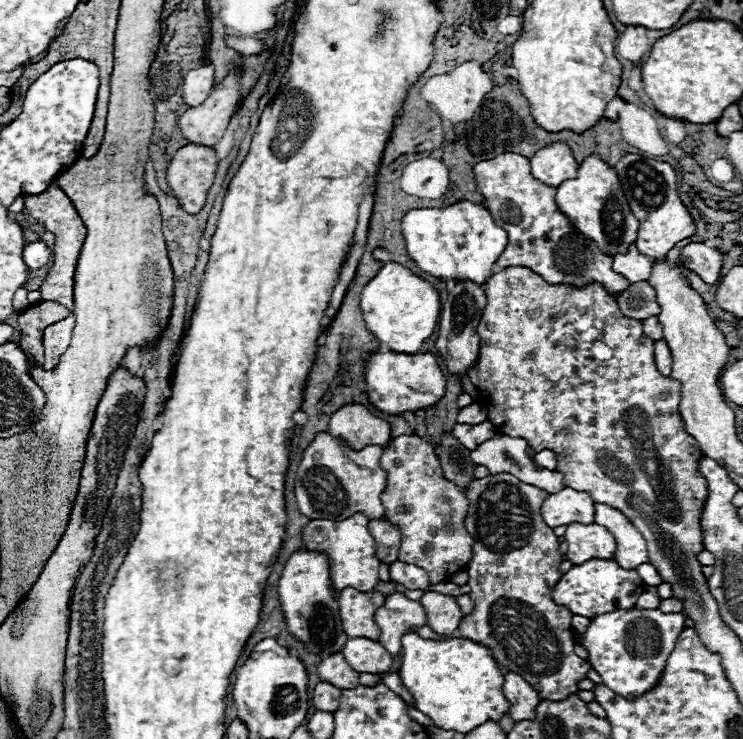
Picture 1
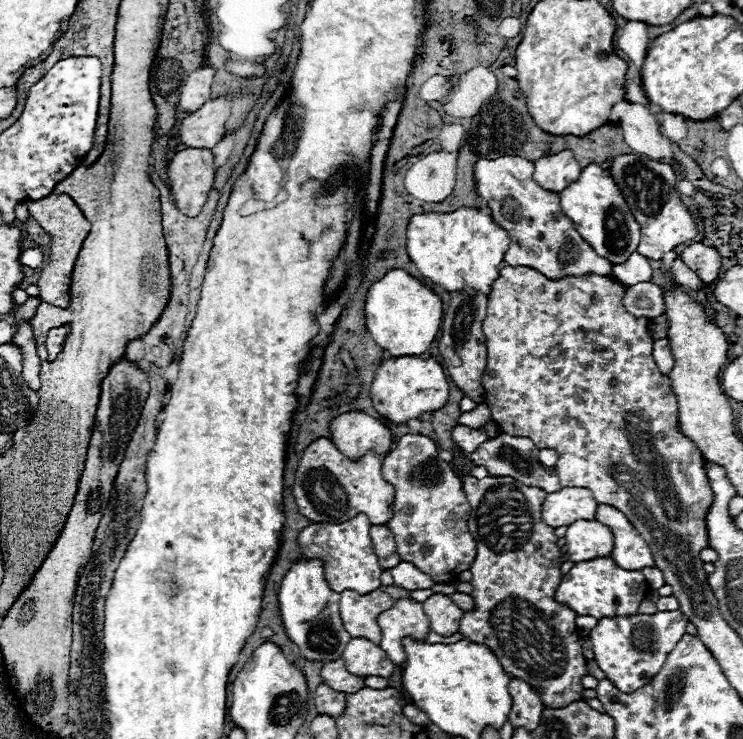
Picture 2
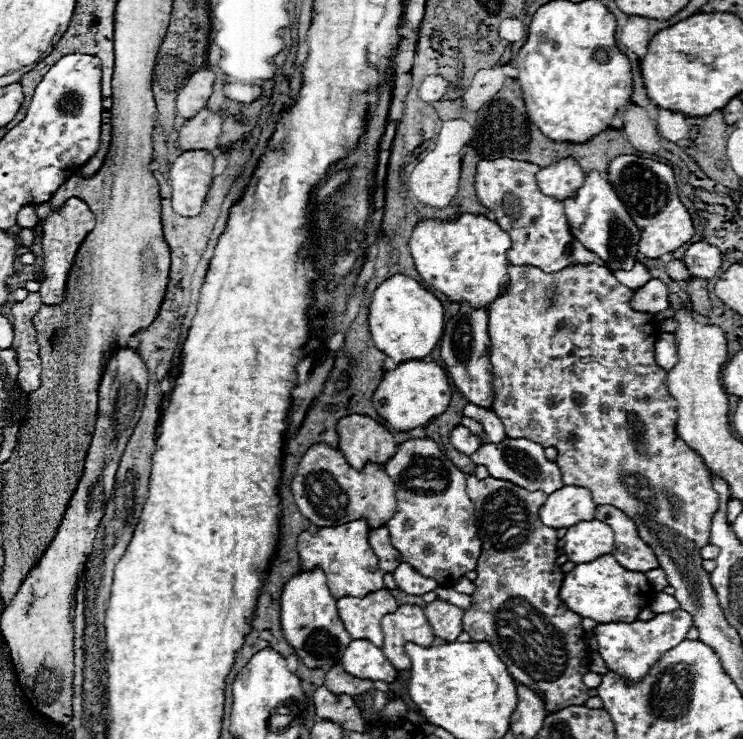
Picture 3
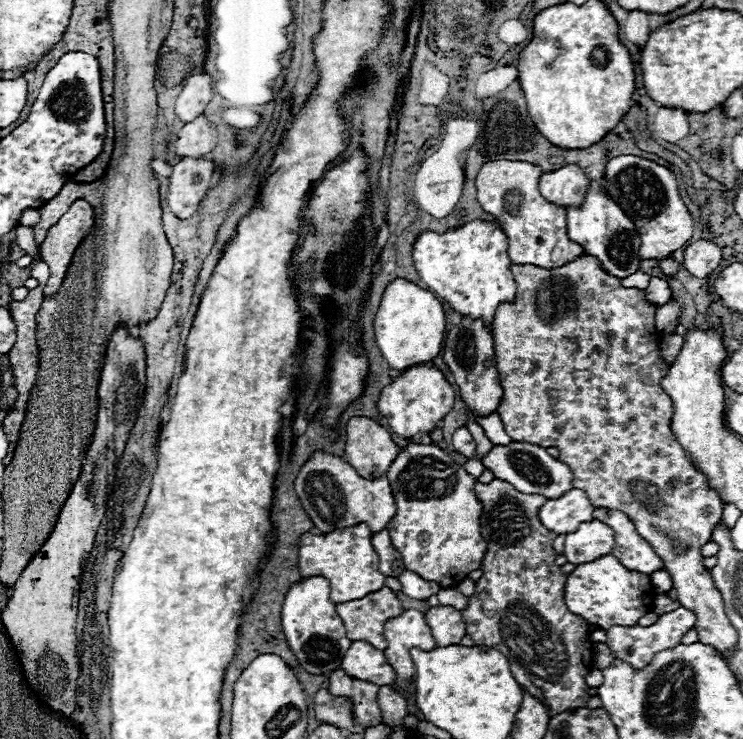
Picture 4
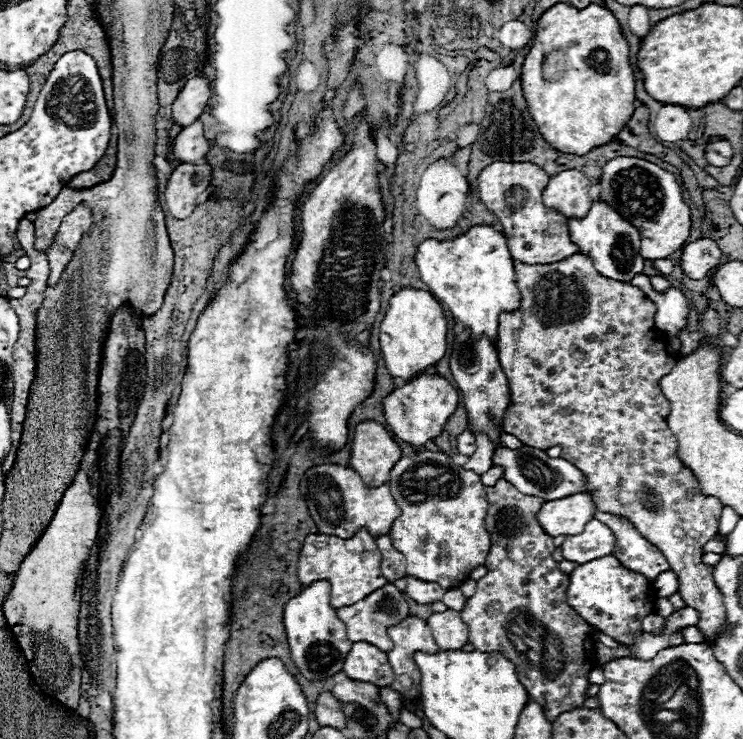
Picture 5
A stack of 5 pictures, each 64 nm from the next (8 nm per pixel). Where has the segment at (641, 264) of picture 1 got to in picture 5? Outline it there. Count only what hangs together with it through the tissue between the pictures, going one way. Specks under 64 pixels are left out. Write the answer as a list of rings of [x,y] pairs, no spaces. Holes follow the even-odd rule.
[[[636,274],[628,284],[632,286],[638,286],[656,306],[658,306],[658,312],[656,312],[656,328],[666,332],[668,336],[678,336],[678,332],[682,328],[686,328],[686,316],[688,316],[688,300],[686,296],[680,298],[678,294],[672,298],[670,292],[660,296],[652,290],[650,286],[650,276],[646,274]]]

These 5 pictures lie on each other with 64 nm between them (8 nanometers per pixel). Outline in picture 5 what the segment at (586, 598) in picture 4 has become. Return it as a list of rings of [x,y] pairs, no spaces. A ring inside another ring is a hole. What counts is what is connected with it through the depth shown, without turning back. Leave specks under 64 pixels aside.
[[[604,556],[604,558],[598,558],[598,560],[586,562],[586,564],[578,564],[570,572],[570,584],[568,584],[568,590],[566,590],[566,602],[568,602],[570,608],[574,608],[596,630],[612,636],[618,642],[626,642],[626,644],[634,642],[632,632],[642,630],[640,628],[642,618],[656,612],[656,598],[658,598],[658,594],[656,594],[654,584],[648,582],[642,574],[636,574],[636,572],[624,568],[614,556]]]

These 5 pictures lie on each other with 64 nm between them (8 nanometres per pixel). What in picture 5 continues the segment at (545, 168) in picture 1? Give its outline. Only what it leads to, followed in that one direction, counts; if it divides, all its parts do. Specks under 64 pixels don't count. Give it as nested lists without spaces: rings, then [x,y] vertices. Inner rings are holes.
[[[562,170],[554,176],[550,176],[542,198],[544,204],[550,208],[556,208],[566,218],[572,216],[584,216],[590,210],[590,180],[578,172],[578,170]]]

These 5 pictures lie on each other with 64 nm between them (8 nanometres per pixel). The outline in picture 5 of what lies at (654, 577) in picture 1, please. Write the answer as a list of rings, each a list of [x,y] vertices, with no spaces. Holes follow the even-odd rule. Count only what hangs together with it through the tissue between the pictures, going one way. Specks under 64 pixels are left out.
[[[670,570],[662,572],[654,580],[654,588],[656,588],[658,596],[670,596],[670,594],[678,592],[678,578],[676,578],[676,574],[670,572]]]

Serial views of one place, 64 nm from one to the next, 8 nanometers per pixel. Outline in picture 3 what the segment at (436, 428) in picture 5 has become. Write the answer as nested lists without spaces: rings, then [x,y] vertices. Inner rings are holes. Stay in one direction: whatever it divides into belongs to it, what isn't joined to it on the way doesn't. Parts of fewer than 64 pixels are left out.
[[[408,360],[400,362],[394,370],[384,370],[382,382],[376,388],[372,402],[376,412],[396,430],[412,430],[416,426],[428,424],[430,418],[446,412],[450,404],[450,384],[446,372],[436,362],[424,360]]]

